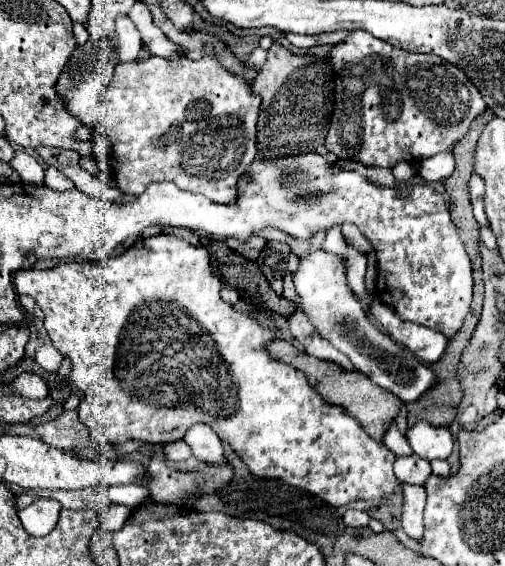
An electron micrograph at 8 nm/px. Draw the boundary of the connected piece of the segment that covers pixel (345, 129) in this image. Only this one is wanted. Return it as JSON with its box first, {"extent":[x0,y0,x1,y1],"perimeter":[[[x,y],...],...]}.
{"extent":[324,30,486,168],"perimeter":[[[354,30],[342,42],[332,46],[328,60],[334,70],[334,110],[324,148],[340,160],[394,168],[398,162],[416,162],[436,156],[438,152],[452,152],[468,132],[472,120],[486,108],[482,94],[458,66],[432,54],[400,50],[364,30]]]}

